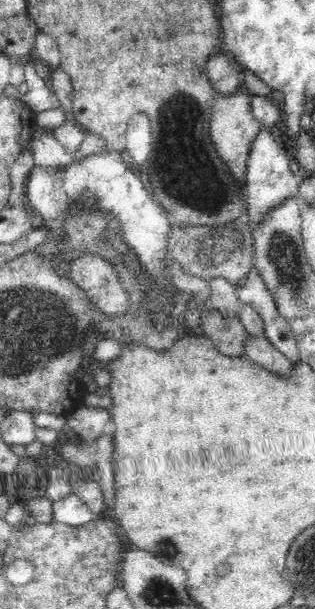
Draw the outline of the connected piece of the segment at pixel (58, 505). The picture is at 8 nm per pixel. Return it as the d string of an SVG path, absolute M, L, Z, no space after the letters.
M71 491L66 497L52 502L52 517L53 521L58 523L78 527L92 520L94 513L83 503L79 495Z

